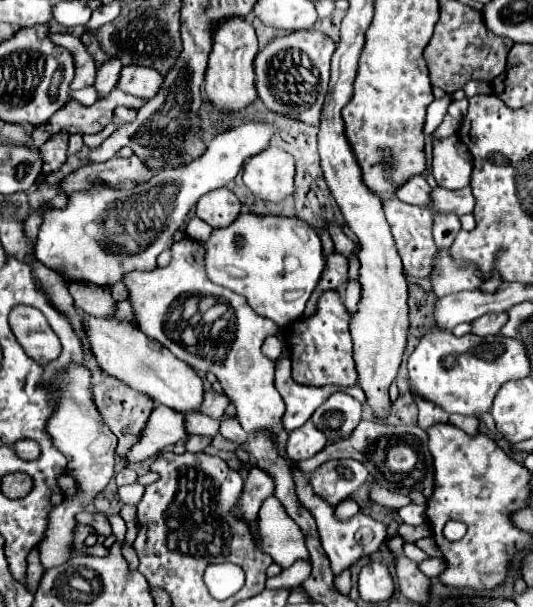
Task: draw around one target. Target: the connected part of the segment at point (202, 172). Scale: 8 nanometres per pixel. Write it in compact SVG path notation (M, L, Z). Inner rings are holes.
M246 121L234 129L228 129L212 139L202 157L190 161L184 167L166 169L154 175L148 183L142 183L130 191L114 191L104 185L84 193L72 193L68 199L68 207L64 211L48 211L44 215L44 223L38 231L38 243L34 247L34 255L40 263L50 269L62 269L68 273L70 281L78 283L94 283L100 287L110 287L122 279L124 273L130 271L152 271L156 269L156 259L164 249L172 245L172 233L180 229L186 213L196 201L220 187L226 187L242 169L242 163L260 153L270 145L270 139L278 133L278 127L270 121Z

